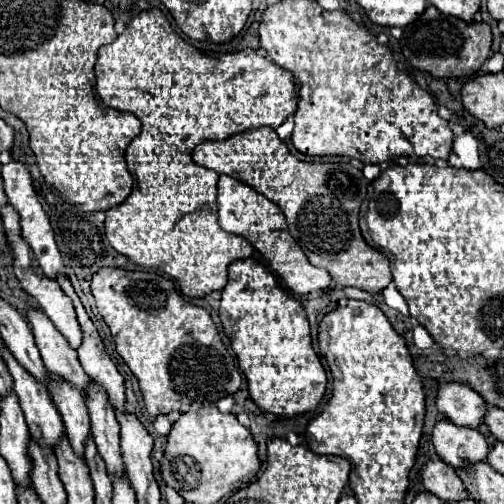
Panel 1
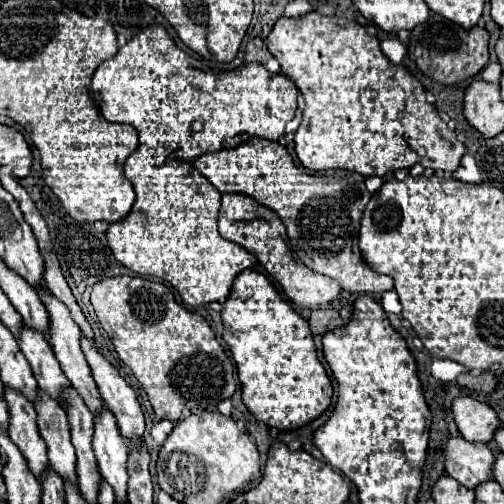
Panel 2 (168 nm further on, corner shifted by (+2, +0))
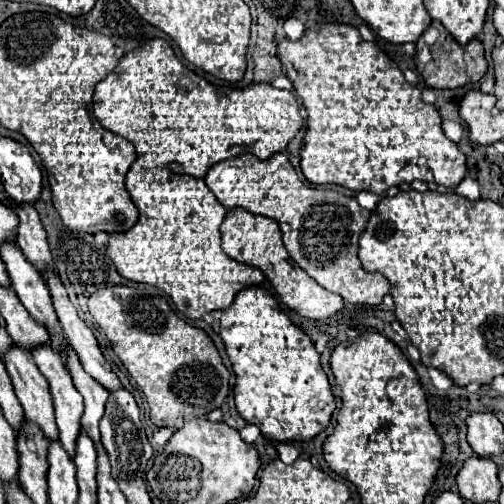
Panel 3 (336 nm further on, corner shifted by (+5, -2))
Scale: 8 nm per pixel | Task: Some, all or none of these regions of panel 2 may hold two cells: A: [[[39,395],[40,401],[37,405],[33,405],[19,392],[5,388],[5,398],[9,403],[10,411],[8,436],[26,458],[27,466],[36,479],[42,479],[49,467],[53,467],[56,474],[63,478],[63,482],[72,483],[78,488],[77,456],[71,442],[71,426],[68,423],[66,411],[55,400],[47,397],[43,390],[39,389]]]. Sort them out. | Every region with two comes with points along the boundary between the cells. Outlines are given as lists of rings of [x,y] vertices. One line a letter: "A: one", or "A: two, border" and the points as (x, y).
A: two, border (35, 405), (37, 430), (45, 443), (47, 460), (50, 466)

